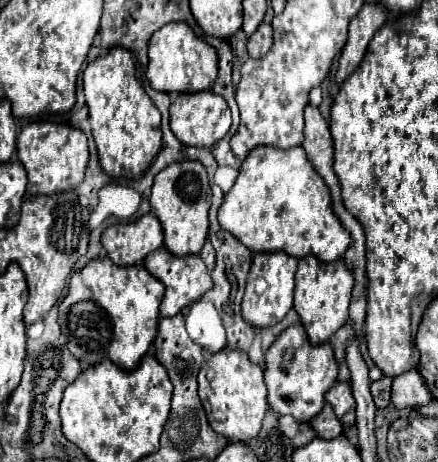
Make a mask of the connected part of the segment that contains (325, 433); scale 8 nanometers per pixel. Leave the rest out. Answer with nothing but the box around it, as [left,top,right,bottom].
[310,403,342,439]

